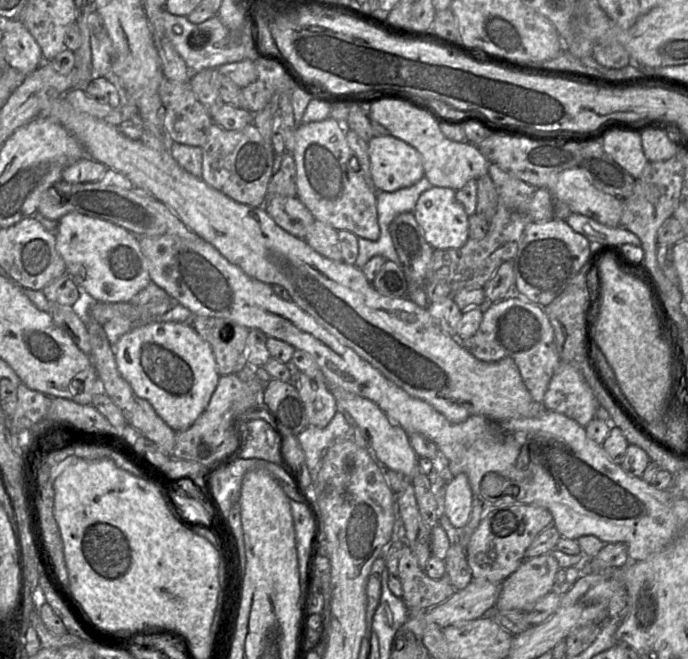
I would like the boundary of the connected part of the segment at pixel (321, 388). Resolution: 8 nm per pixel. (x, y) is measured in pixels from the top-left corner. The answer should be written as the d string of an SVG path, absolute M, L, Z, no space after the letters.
M286 363L291 370L292 385L304 404L308 425L326 427L337 412L337 403L325 381L315 381L299 371L293 364Z

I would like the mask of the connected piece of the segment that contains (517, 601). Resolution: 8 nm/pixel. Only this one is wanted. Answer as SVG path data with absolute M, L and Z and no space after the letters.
M550 554L525 559L518 569L501 583L493 609L525 611L552 591L559 570Z

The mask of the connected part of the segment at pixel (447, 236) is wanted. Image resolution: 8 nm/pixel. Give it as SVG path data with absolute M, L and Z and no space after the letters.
M432 186L418 198L413 210L426 242L433 249L457 249L469 239L468 215L451 188Z

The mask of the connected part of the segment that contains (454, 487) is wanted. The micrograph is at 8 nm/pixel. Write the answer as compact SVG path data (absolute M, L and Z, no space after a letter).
M465 473L453 476L444 495L444 514L456 529L463 528L472 512L472 490Z

